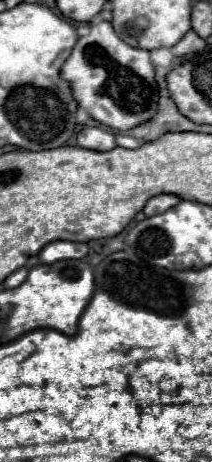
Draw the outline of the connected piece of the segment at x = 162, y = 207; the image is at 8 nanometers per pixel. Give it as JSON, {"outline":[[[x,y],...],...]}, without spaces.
{"outline":[[[155,195],[155,197],[151,197],[151,199],[145,203],[143,213],[145,213],[147,217],[159,215],[159,213],[167,211],[169,207],[175,207],[179,201],[181,201],[181,199],[175,197],[175,195]]]}

